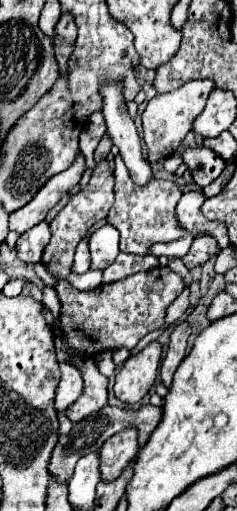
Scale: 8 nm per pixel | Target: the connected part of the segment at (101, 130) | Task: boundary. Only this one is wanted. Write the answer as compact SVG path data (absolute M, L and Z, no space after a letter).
M96 111L89 117L88 125L79 135L79 149L85 155L87 169L93 169L96 166L94 151L106 130L102 111Z

